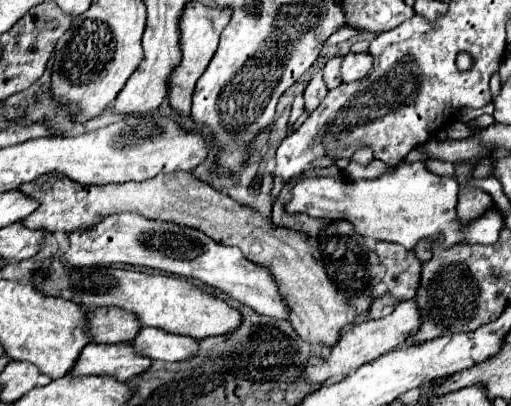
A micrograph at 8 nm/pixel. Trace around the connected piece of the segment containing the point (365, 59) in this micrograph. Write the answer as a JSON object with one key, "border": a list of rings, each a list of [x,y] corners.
{"border":[[[368,52],[362,54],[346,54],[342,58],[342,66],[340,66],[340,74],[342,74],[342,82],[354,82],[366,76],[366,72],[372,66],[372,56]]]}

